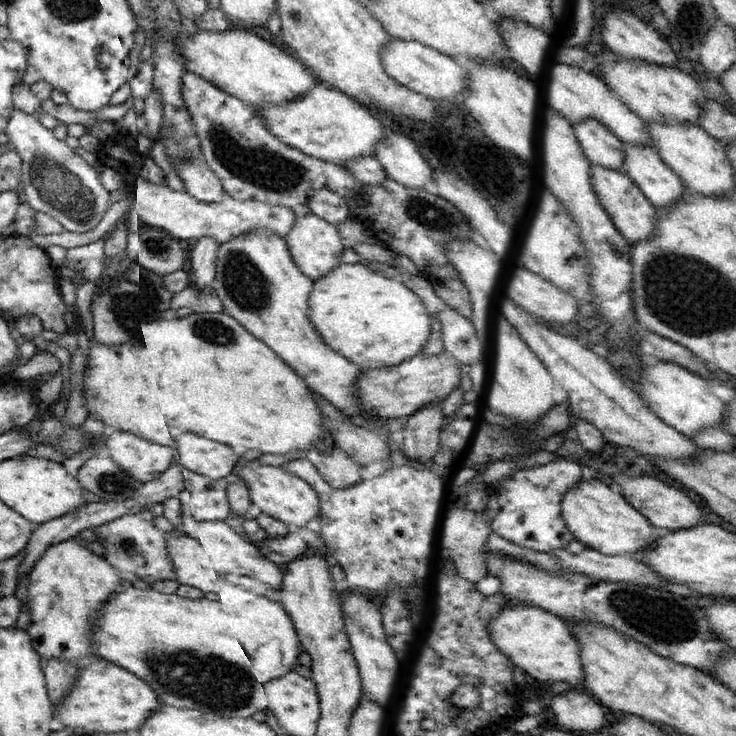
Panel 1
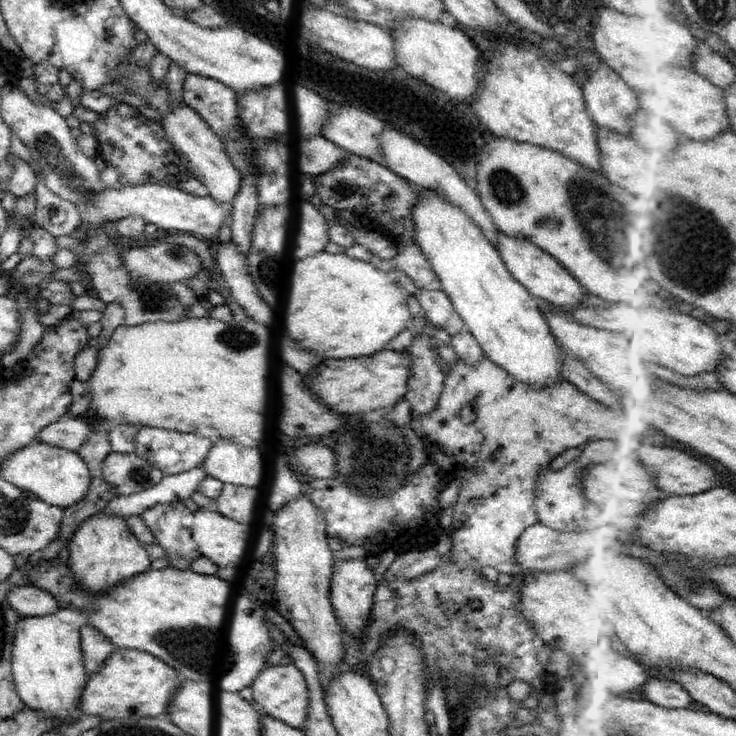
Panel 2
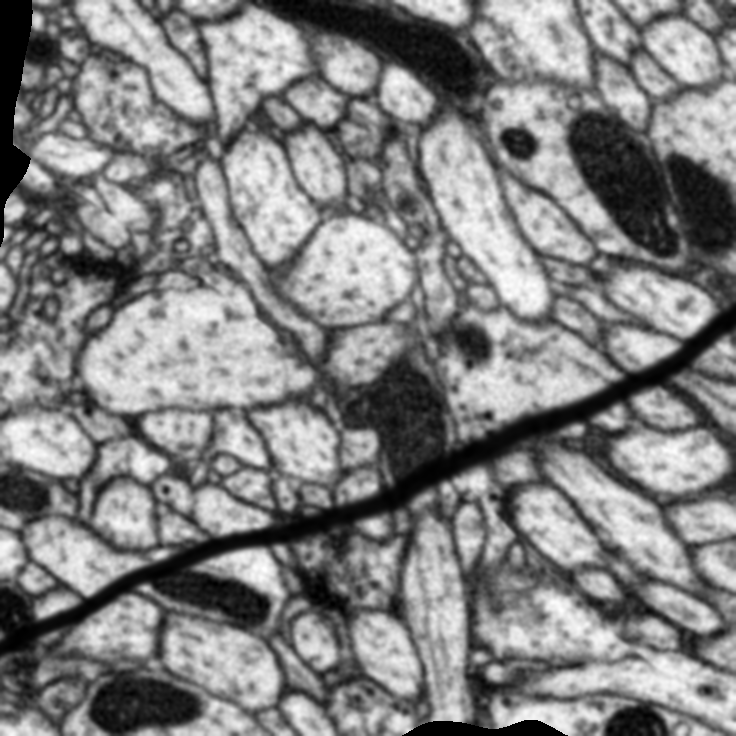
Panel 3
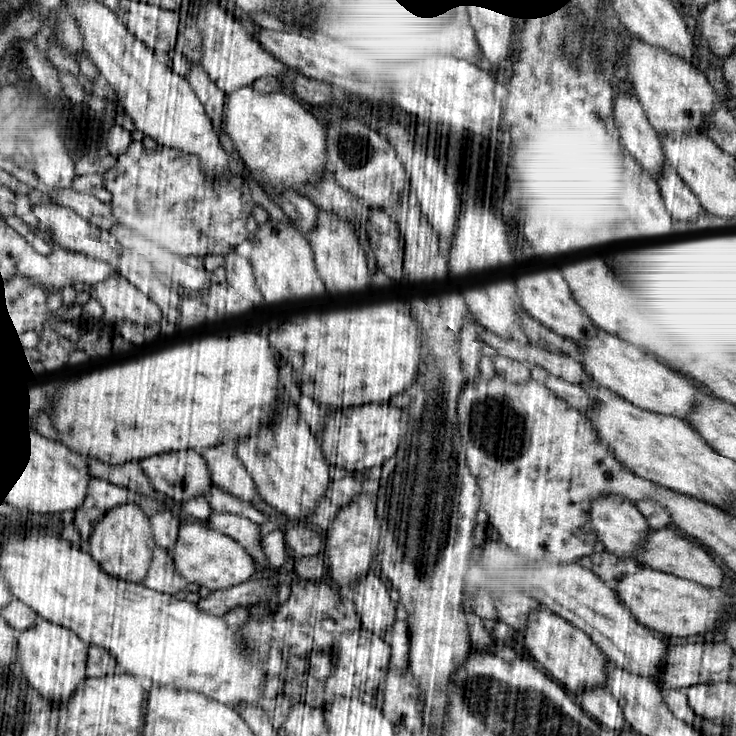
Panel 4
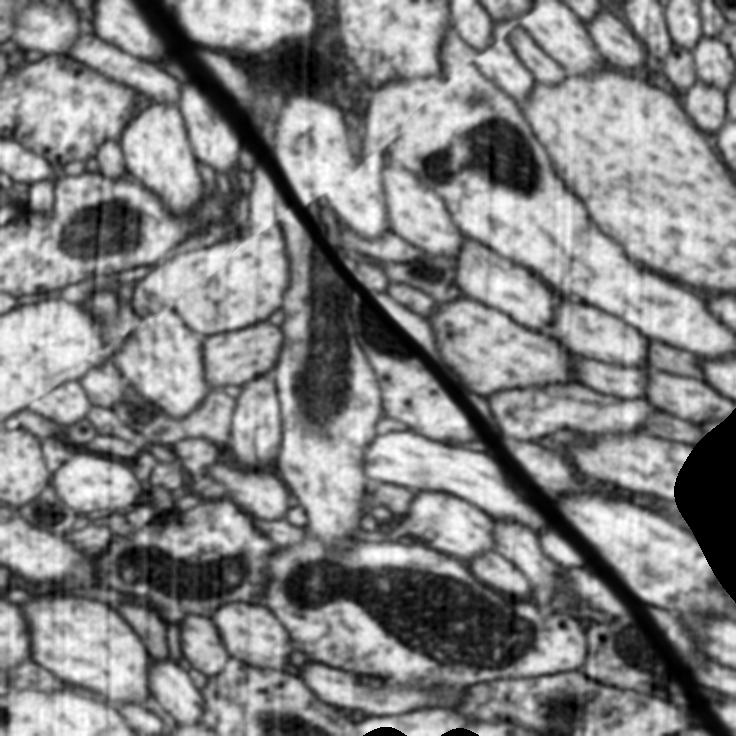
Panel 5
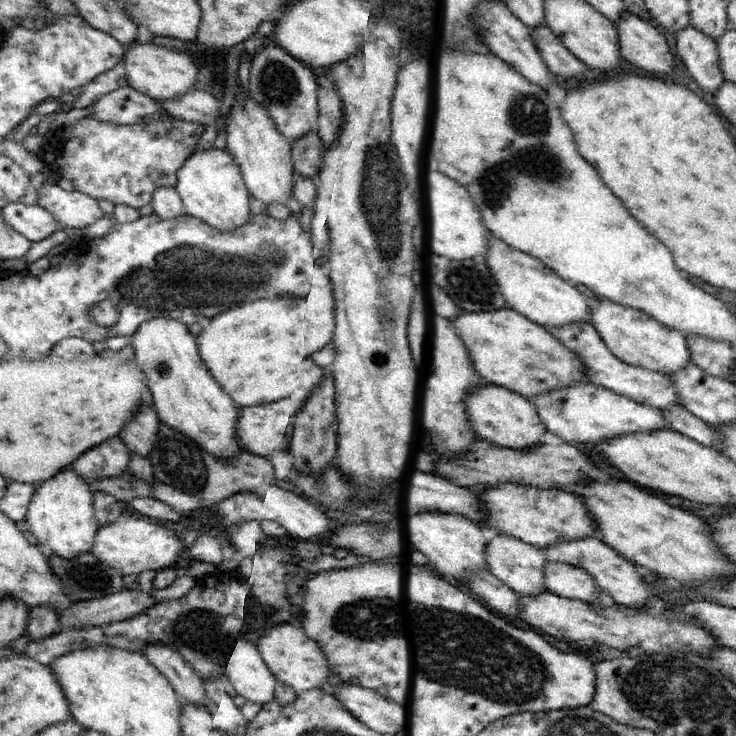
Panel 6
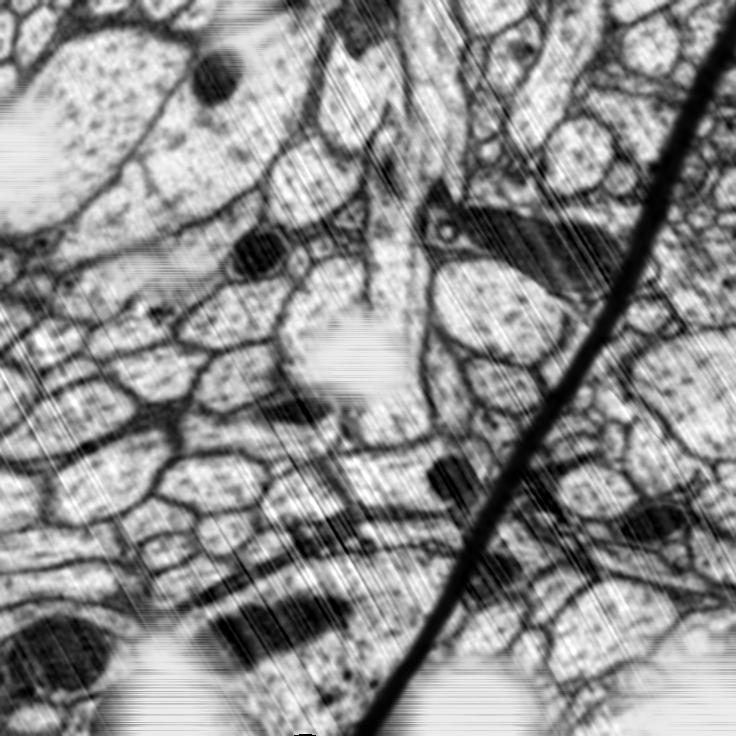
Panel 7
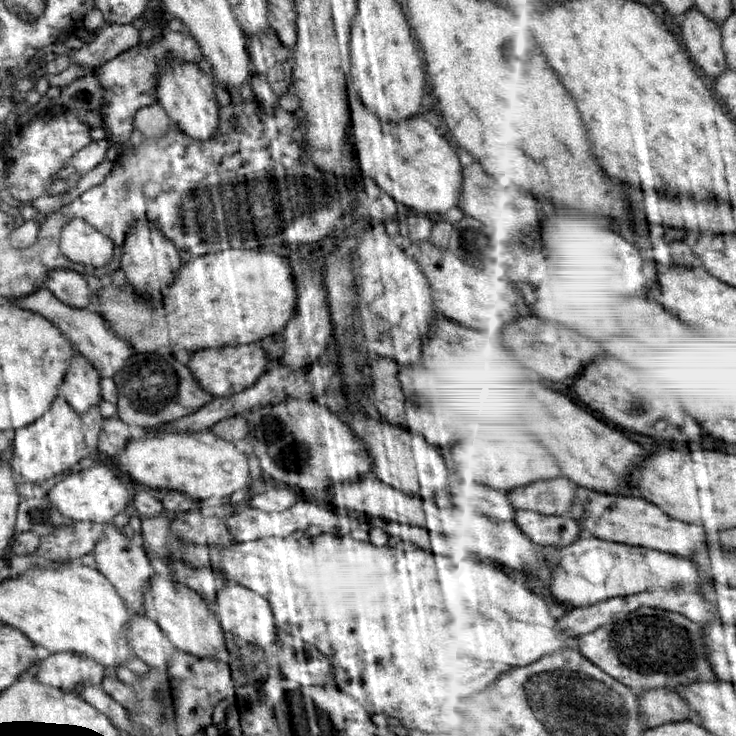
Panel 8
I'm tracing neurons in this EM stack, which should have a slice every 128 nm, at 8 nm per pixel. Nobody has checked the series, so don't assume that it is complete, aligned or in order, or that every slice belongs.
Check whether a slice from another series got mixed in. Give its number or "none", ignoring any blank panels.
none

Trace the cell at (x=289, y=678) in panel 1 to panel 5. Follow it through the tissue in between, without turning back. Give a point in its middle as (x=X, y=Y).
(x=200, y=645)

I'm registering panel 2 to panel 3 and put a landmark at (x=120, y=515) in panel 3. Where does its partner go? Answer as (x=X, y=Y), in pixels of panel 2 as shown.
(x=102, y=531)

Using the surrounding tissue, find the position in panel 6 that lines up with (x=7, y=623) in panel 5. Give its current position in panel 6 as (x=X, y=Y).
(x=57, y=685)

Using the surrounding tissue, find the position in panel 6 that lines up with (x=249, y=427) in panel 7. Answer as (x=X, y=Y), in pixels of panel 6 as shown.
(x=471, y=450)

